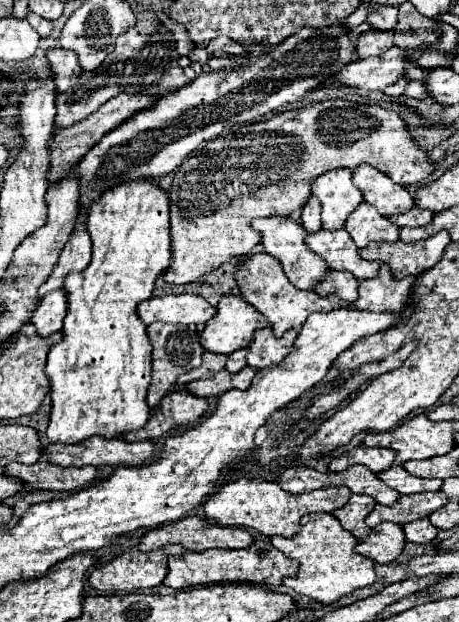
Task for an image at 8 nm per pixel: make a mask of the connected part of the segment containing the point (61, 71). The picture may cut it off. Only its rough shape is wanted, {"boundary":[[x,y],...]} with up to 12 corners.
{"boundary":[[64,49],[46,51],[60,93],[82,73],[78,57]]}

